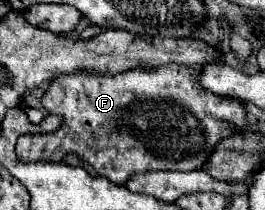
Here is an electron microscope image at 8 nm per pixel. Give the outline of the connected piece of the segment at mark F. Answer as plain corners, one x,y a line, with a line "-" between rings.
162,65
156,69
136,67
118,75
96,75
96,73
72,73
60,75
48,83
42,95
42,105
48,113
60,115
64,119
62,127
54,133
22,135
16,143
18,159
24,163
50,161
60,163
66,153
78,155
82,161
90,163
100,177
110,179
116,185
126,185
126,181
136,173
148,171
194,171
202,169
208,155
214,151
216,143
234,135
234,129
246,125
246,107
242,101
212,95
196,83
202,67
186,65

